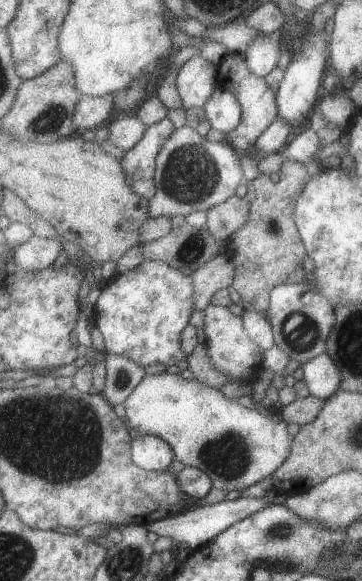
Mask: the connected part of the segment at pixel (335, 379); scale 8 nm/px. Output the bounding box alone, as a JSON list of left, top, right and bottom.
[301,353,341,400]

